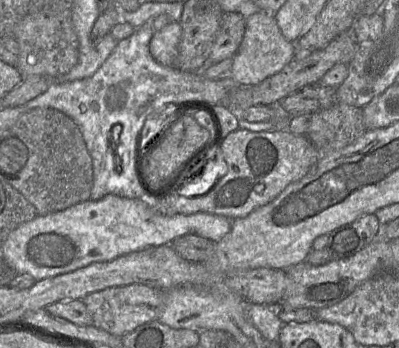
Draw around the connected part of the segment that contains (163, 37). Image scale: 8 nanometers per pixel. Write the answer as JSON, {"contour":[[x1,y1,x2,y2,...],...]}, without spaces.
{"contour":[[170,22,163,29,155,32,149,44,153,58,161,65,176,67,181,36,182,28,178,22]]}

